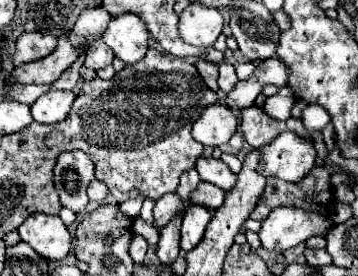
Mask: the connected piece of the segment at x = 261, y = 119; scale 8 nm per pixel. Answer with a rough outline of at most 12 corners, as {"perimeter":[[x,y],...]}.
{"perimeter":[[252,105],[242,111],[242,135],[254,149],[292,131],[312,137],[322,159],[330,157],[320,133],[302,119],[278,121]]}

